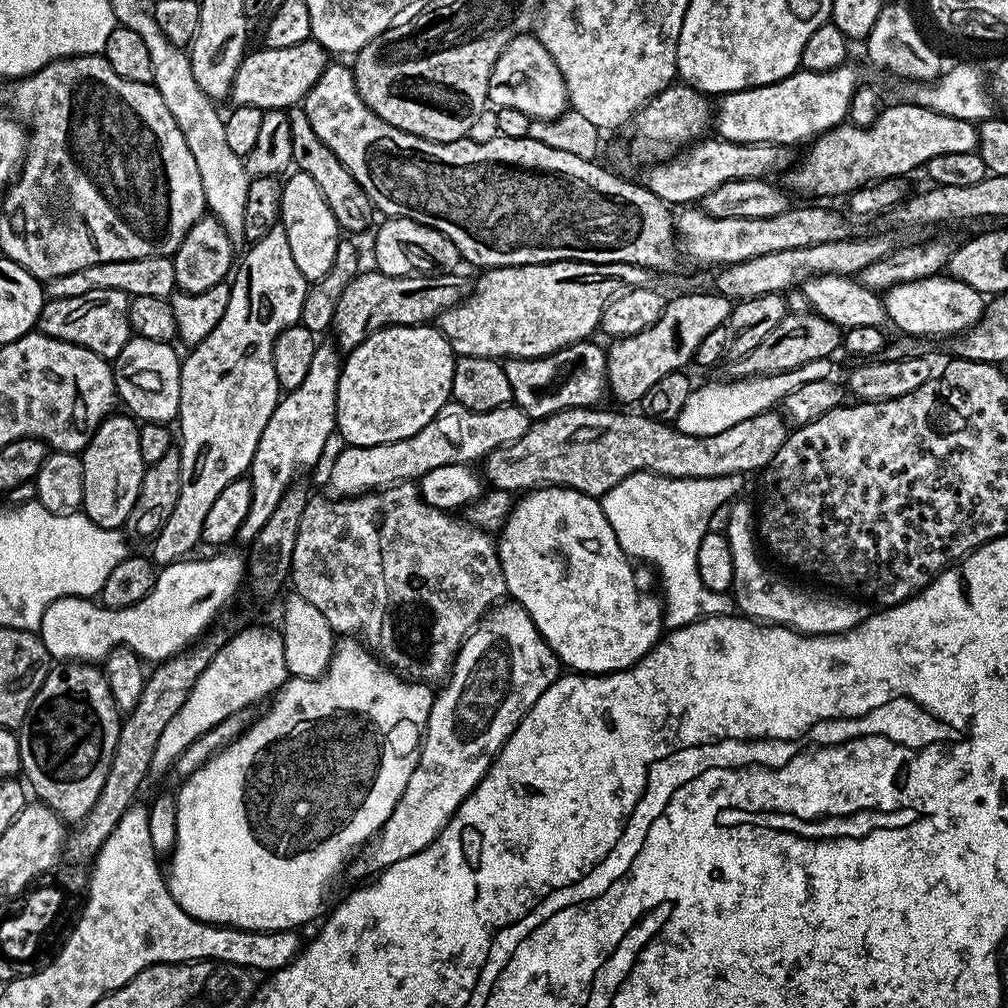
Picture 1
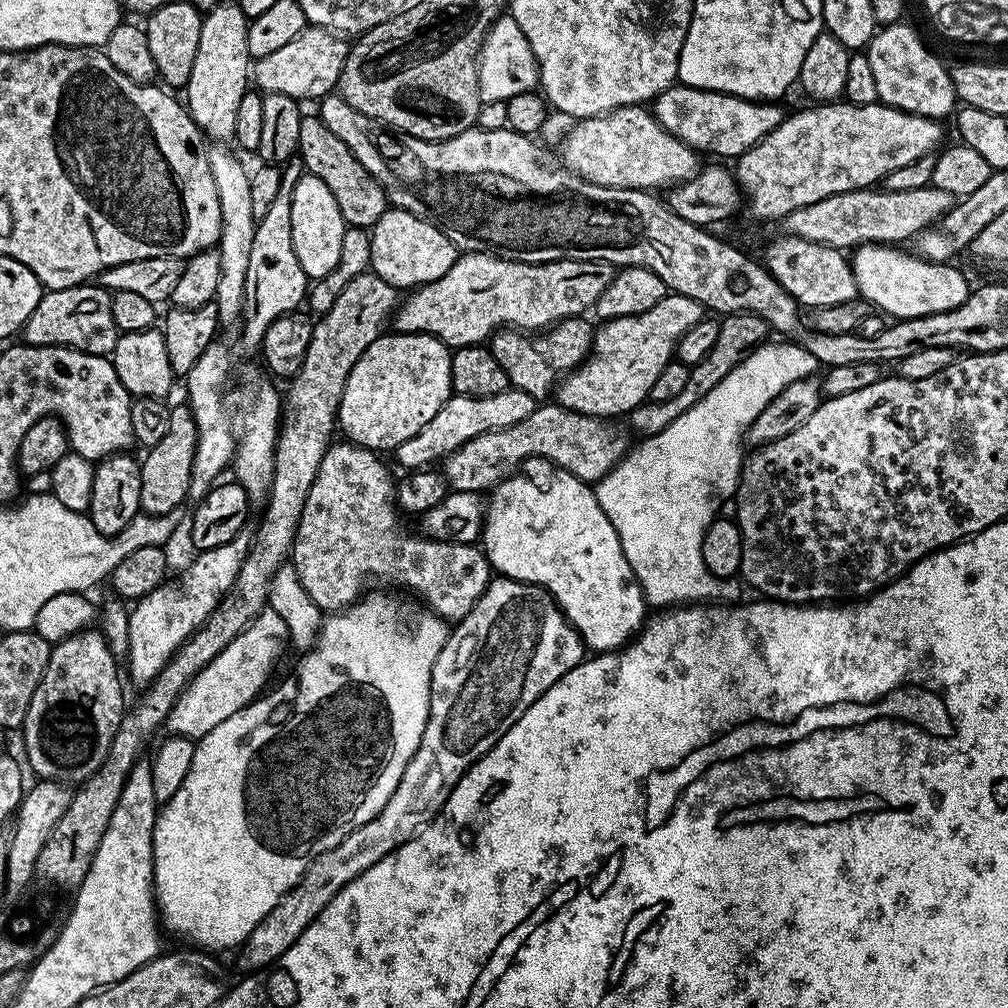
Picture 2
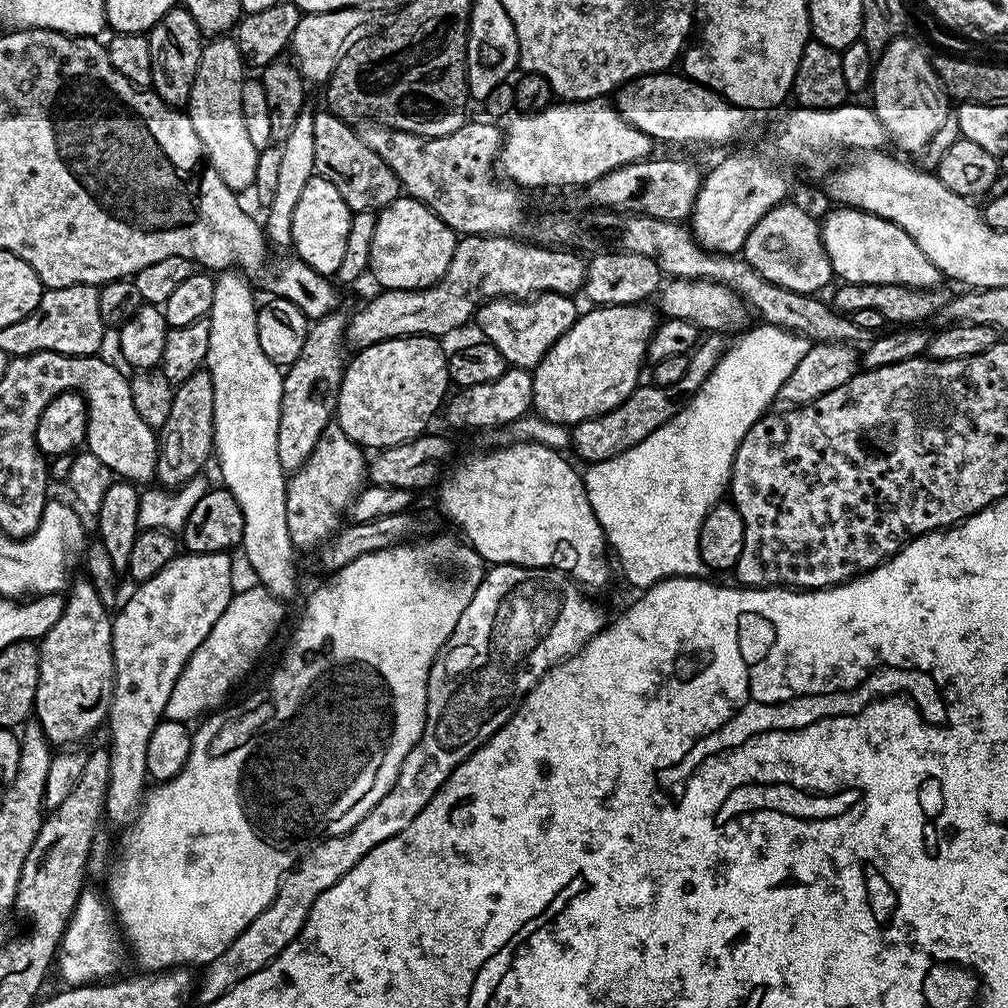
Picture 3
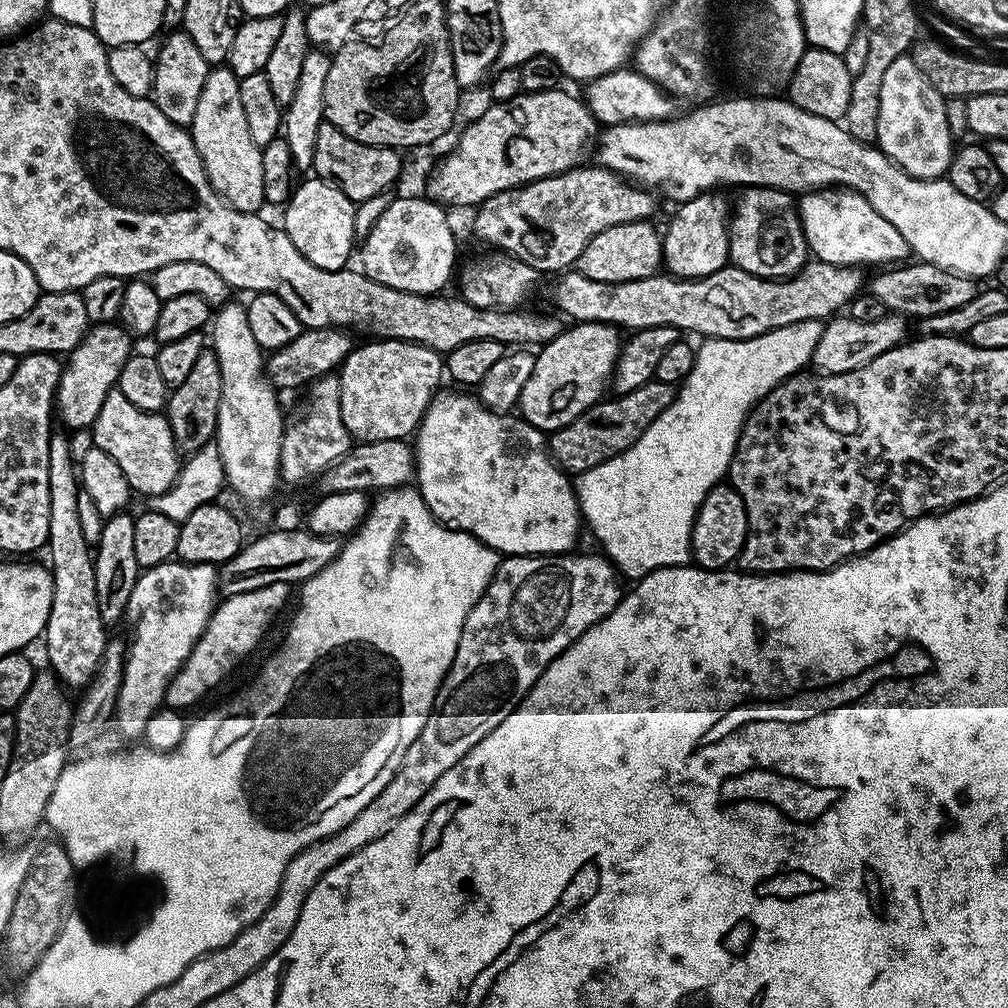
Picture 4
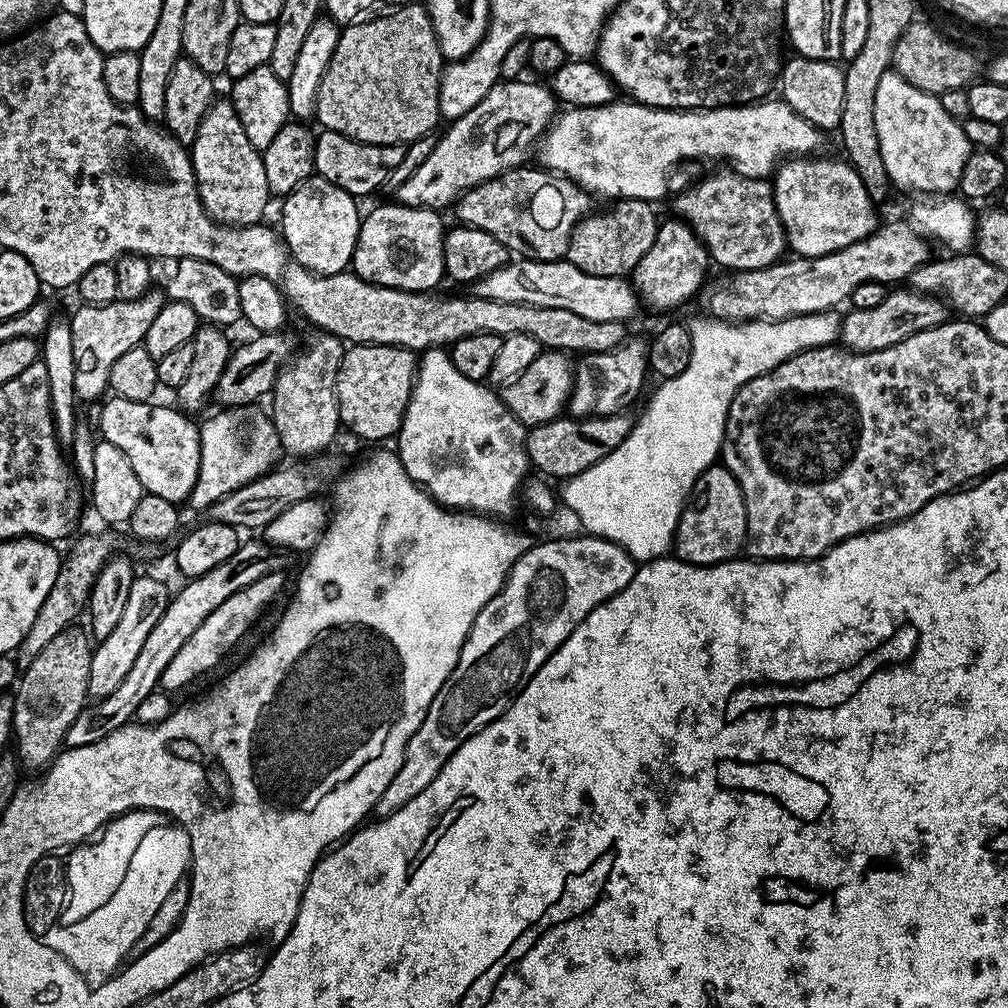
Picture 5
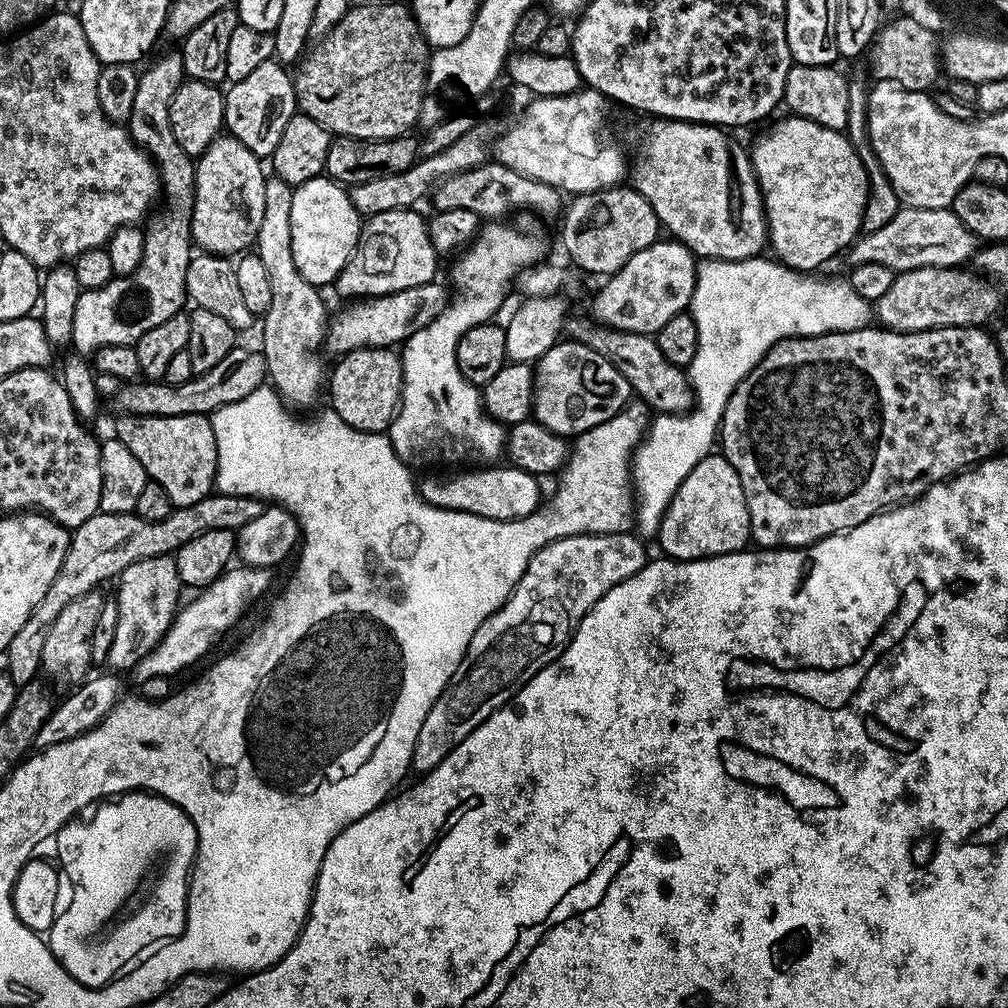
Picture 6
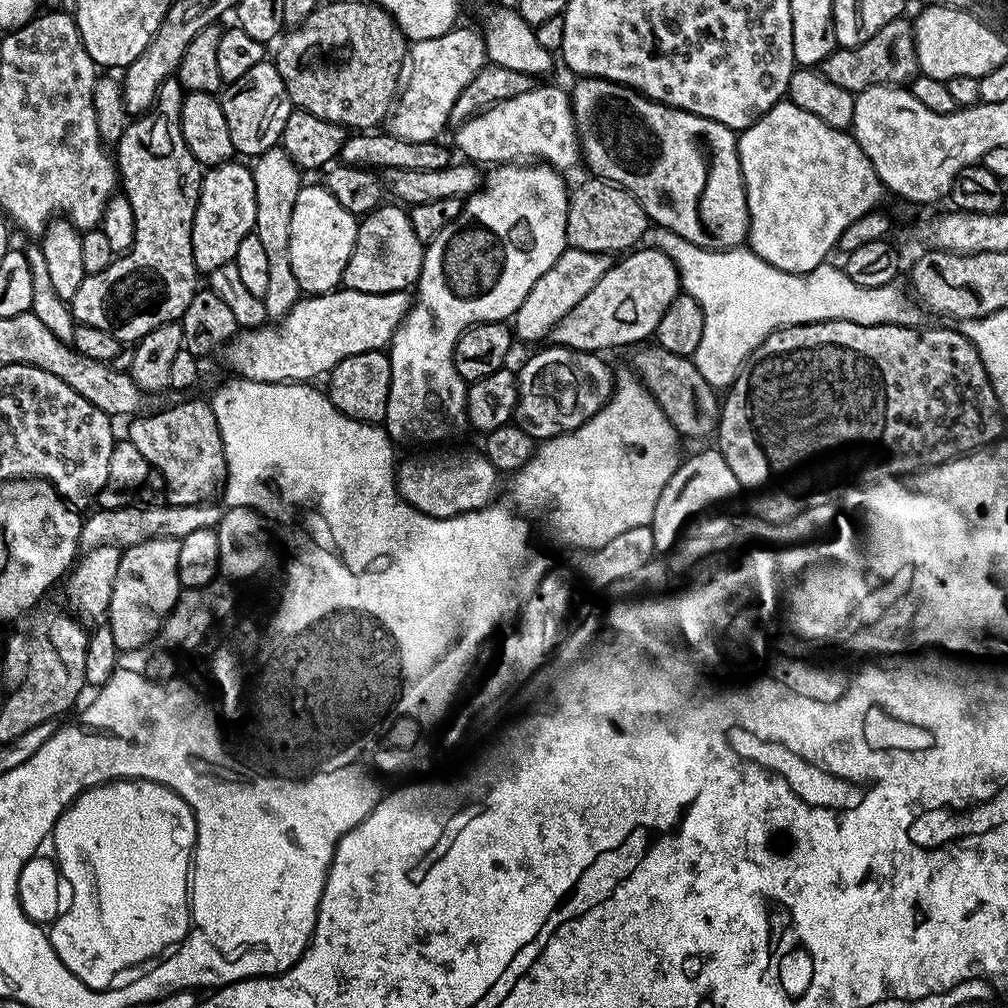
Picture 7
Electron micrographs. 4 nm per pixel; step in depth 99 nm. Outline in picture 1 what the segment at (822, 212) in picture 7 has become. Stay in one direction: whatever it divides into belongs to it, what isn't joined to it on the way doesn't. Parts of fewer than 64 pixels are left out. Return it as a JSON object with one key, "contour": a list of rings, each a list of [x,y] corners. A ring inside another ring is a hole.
{"contour":[[[947,274],[896,284],[883,293],[882,299],[887,319],[893,320],[903,335],[921,338],[951,338],[965,332],[978,322],[986,303],[985,297],[974,290],[974,286],[966,286],[966,282],[955,280]]]}

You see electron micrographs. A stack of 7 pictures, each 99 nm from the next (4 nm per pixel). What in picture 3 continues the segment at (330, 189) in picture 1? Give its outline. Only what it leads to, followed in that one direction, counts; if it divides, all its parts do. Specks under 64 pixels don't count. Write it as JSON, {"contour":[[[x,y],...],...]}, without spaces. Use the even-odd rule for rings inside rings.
{"contour":[[[331,110],[317,111],[314,115],[314,166],[316,175],[326,178],[338,194],[342,194],[342,202],[353,213],[379,213],[390,202],[400,199],[402,189],[400,180],[390,170],[375,147],[372,148],[355,132],[353,125],[341,120]]]}

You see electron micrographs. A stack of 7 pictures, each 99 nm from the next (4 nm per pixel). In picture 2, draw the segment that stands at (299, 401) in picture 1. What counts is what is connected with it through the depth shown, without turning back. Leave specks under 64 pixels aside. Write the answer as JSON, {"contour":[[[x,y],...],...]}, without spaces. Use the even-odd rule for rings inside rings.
{"contour":[[[245,530],[222,546],[203,549],[177,584],[165,582],[131,605],[126,676],[137,684],[137,689],[143,690],[152,684],[162,666],[166,666],[166,662],[170,662],[172,655],[190,639],[192,633],[197,632],[210,618],[218,601],[228,593],[230,586],[234,586],[238,570],[242,570],[242,562],[252,547],[253,537],[251,531]]]}

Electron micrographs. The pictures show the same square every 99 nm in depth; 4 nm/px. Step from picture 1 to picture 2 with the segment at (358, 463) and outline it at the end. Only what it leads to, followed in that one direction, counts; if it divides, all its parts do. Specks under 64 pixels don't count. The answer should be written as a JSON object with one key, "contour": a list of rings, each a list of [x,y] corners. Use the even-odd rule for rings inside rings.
{"contour":[[[511,386],[505,392],[490,394],[486,398],[470,398],[453,394],[448,397],[442,410],[438,410],[438,414],[434,414],[434,418],[430,418],[430,422],[426,422],[426,426],[422,426],[418,434],[414,434],[414,438],[406,438],[406,442],[397,446],[394,456],[404,470],[427,469],[435,465],[432,464],[435,460],[436,463],[443,461],[445,456],[458,450],[458,446],[470,442],[470,438],[478,438],[478,434],[514,426],[522,422],[522,418],[530,418],[530,414],[534,414],[537,407],[538,402],[533,396]]]}

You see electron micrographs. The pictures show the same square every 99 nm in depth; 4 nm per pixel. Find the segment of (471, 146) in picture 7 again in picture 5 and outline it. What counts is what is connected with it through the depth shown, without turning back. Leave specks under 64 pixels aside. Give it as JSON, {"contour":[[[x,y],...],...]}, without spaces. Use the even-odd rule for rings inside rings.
{"contour":[[[620,98],[593,108],[568,108],[548,126],[538,144],[539,163],[549,172],[564,176],[593,197],[657,202],[668,192],[668,175],[679,160],[725,160],[733,172],[755,180],[771,177],[789,158],[804,158],[820,144],[821,129],[794,114],[783,99],[765,98],[754,104],[731,104],[729,108],[651,108]]]}

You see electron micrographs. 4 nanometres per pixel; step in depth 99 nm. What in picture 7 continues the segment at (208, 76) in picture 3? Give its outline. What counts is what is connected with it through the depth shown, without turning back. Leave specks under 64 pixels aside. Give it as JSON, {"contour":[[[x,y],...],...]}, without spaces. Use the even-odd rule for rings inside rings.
{"contour":[[[247,163],[217,164],[203,173],[200,197],[192,223],[192,253],[197,273],[207,274],[218,266],[231,264],[238,254],[238,242],[246,238],[256,226],[254,178]]]}

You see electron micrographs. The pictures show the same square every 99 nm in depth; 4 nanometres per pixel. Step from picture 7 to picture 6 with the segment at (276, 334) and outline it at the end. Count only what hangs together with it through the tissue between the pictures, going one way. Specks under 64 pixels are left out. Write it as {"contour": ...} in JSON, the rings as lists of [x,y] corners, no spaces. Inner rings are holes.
{"contour":[[[440,282],[423,284],[422,286],[410,286],[410,290],[398,290],[389,296],[374,296],[360,298],[349,308],[344,308],[340,313],[329,319],[324,348],[333,352],[333,357],[339,358],[347,352],[353,352],[359,348],[392,348],[403,345],[422,326],[426,326],[442,314],[442,310],[448,305],[450,292],[440,285]]]}

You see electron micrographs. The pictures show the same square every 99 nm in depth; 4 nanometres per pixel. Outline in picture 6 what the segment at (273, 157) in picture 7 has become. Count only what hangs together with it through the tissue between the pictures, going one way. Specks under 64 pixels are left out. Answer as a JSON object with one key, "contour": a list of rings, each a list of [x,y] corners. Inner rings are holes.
{"contour":[[[269,175],[266,179],[266,202],[262,206],[262,226],[258,226],[258,234],[254,251],[262,258],[270,277],[270,310],[266,310],[262,317],[264,323],[264,361],[268,367],[267,379],[271,387],[276,389],[285,405],[292,410],[308,408],[316,399],[326,384],[326,364],[320,357],[324,348],[324,338],[330,319],[330,312],[324,309],[324,300],[320,297],[321,289],[315,284],[306,282],[298,265],[294,262],[294,246],[290,246],[290,202],[292,201],[293,185],[282,182],[282,178]]]}

